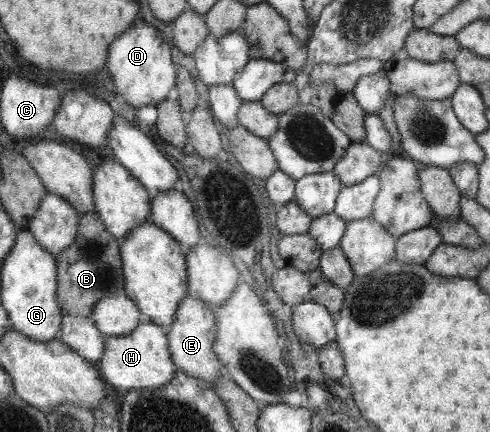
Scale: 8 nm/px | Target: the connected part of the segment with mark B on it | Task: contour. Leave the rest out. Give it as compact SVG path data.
M94 209L80 216L76 240L55 258L58 264L57 299L62 313L67 316L89 317L102 298L122 290L126 281L122 271L120 242L105 229Z

